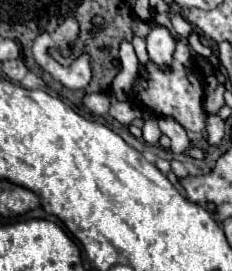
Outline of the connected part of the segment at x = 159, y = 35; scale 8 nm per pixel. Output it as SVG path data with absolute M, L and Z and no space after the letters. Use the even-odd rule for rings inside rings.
M151 21L151 23L153 27L149 35L145 37L149 59L155 61L157 65L169 65L173 59L173 51L175 51L175 39L171 37L167 27L159 25L157 21Z

